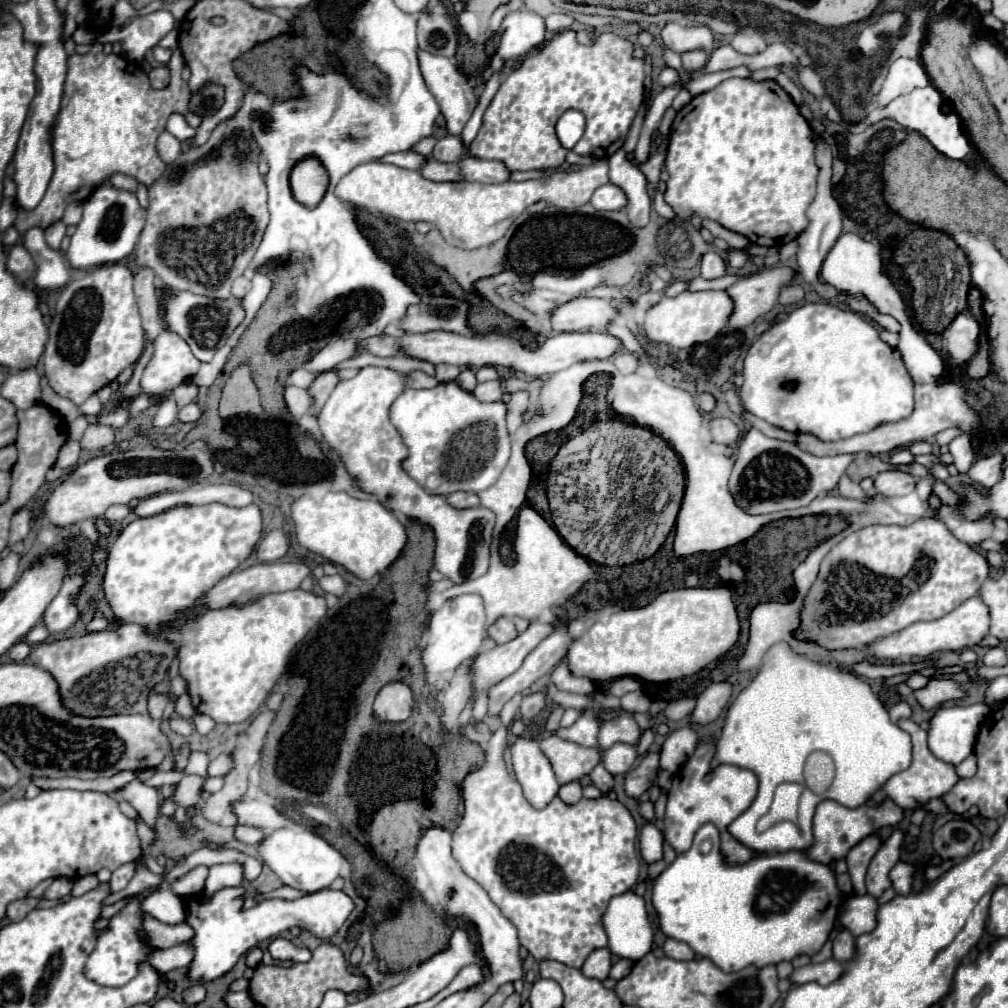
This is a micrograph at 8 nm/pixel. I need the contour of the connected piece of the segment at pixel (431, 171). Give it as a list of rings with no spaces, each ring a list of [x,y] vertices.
[[[430,159],[420,169],[420,173],[426,179],[432,179],[432,181],[462,181],[464,179],[458,163],[440,163],[440,161],[434,161],[434,159]]]

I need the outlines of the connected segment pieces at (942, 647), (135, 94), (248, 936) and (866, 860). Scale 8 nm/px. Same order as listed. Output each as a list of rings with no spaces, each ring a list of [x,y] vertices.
[[[976,595],[940,619],[918,621],[894,635],[888,635],[880,641],[870,643],[866,649],[872,657],[886,659],[886,661],[898,661],[898,659],[910,659],[910,657],[930,657],[936,651],[962,651],[966,647],[974,647],[984,637],[988,637],[988,633],[990,633],[990,609]]]
[[[94,45],[88,55],[72,55],[68,59],[68,77],[66,77],[66,87],[64,87],[64,99],[62,99],[62,109],[58,113],[58,123],[54,127],[54,141],[52,141],[56,169],[54,169],[50,185],[48,185],[42,201],[38,203],[38,207],[32,211],[18,209],[14,227],[18,229],[20,235],[30,227],[46,229],[52,223],[60,221],[64,215],[64,209],[72,201],[86,201],[90,197],[90,193],[96,187],[100,187],[102,183],[110,181],[110,177],[114,173],[132,175],[146,187],[150,187],[152,183],[156,183],[162,177],[166,165],[156,151],[156,139],[166,129],[168,117],[172,113],[180,113],[180,115],[184,115],[184,119],[190,127],[198,127],[202,123],[202,117],[190,109],[192,93],[190,93],[188,83],[180,75],[184,69],[184,59],[182,59],[182,53],[178,47],[172,51],[168,67],[172,74],[170,83],[166,89],[158,91],[148,85],[148,77],[142,69],[136,69],[134,63],[130,63],[124,57],[106,55],[102,51],[102,45]]]
[[[228,887],[228,889],[222,889],[218,891],[210,901],[200,901],[200,897],[194,897],[194,899],[188,899],[186,901],[186,911],[188,911],[188,917],[186,921],[194,927],[196,935],[192,937],[192,943],[196,947],[196,955],[194,955],[194,961],[190,965],[190,979],[216,979],[224,973],[228,973],[236,961],[240,959],[242,953],[250,951],[258,941],[262,939],[268,939],[268,937],[276,937],[280,935],[282,931],[286,929],[292,929],[292,927],[300,927],[308,933],[312,933],[314,937],[326,941],[330,937],[334,937],[340,927],[348,921],[352,909],[354,909],[354,903],[352,899],[344,893],[344,891],[336,891],[336,889],[320,889],[316,893],[308,893],[308,895],[302,895],[300,899],[268,899],[268,901],[260,901],[256,903],[252,909],[248,911],[242,911],[242,899],[240,895],[244,893],[242,887]]]
[[[868,835],[864,837],[858,845],[854,845],[848,855],[846,855],[846,863],[848,863],[848,871],[852,875],[852,883],[854,883],[854,889],[858,895],[864,895],[866,893],[866,887],[864,887],[864,877],[866,877],[866,871],[868,871],[868,865],[872,861],[872,857],[876,855],[876,851],[880,849],[882,841],[878,835]]]

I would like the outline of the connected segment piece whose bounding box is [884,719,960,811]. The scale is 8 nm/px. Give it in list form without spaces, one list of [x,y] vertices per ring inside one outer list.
[[[912,719],[898,721],[898,727],[904,729],[906,733],[910,733],[910,737],[912,737],[912,765],[906,771],[900,771],[894,777],[890,777],[890,781],[886,781],[886,785],[884,785],[884,791],[904,811],[912,811],[916,807],[922,807],[930,799],[942,799],[960,781],[960,777],[956,775],[954,765],[950,765],[950,763],[946,763],[946,761],[942,761],[930,753],[928,731],[924,731]]]

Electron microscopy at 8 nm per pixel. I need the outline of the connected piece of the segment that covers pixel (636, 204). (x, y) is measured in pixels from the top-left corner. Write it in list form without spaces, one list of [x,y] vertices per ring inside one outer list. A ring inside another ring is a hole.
[[[616,151],[610,159],[610,181],[618,187],[622,187],[622,191],[628,197],[628,217],[630,221],[634,221],[634,225],[644,227],[648,223],[648,215],[650,215],[650,197],[648,197],[648,181],[644,177],[644,173],[634,167],[628,159],[624,151]]]

